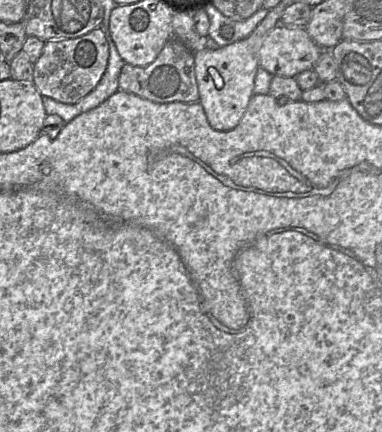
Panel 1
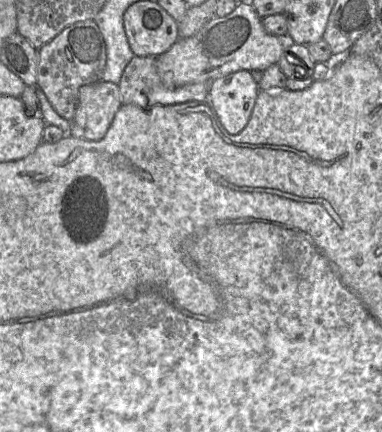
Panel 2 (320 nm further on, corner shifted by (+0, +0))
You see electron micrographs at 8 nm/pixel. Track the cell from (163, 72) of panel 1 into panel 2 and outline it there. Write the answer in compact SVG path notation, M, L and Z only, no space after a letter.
M134 56L126 66L120 83L118 84L122 105L131 104L143 109L150 109L157 105L176 105L190 101L204 101L208 99L210 83L188 84L179 88L165 87L156 69L156 57Z

